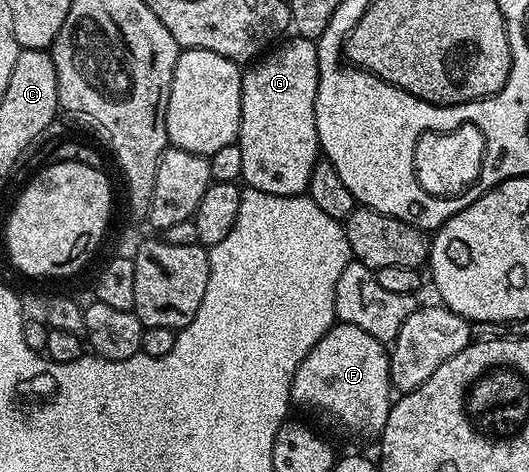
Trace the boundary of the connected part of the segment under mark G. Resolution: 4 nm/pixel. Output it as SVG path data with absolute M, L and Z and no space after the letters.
M294 35L266 51L241 77L241 135L243 150L241 180L263 194L300 196L308 193L311 174L319 163L321 143L315 126L315 94L319 86L319 54L316 43Z

